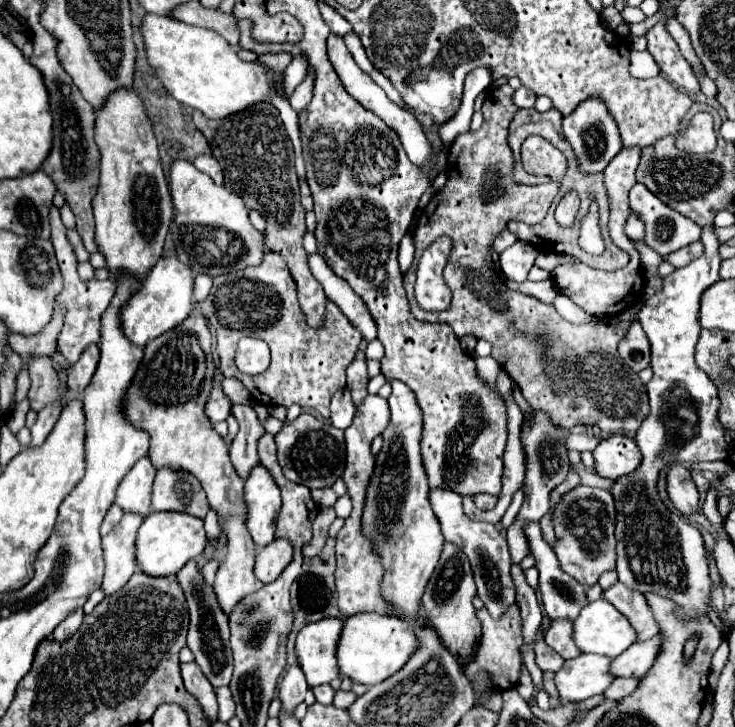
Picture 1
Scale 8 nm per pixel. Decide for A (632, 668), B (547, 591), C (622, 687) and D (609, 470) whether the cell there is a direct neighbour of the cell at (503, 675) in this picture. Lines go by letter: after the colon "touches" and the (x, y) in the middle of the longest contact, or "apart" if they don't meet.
A: apart
B: apart
C: apart
D: apart

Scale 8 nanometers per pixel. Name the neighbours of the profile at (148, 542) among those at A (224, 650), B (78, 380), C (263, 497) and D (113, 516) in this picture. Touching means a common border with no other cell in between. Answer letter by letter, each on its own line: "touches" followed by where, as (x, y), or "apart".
A: touches (184, 565)
B: apart
C: apart
D: apart

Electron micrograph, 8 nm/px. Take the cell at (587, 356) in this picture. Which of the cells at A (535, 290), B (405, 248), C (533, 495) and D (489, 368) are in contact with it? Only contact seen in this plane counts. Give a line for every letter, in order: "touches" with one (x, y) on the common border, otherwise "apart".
A: touches (525, 293)
B: touches (413, 253)
C: touches (551, 419)
D: touches (496, 361)

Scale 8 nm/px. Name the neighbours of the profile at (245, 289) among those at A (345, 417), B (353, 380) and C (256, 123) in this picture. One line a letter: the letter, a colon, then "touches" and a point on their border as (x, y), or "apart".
A: touches (330, 400)
B: touches (347, 367)
C: touches (297, 293)

